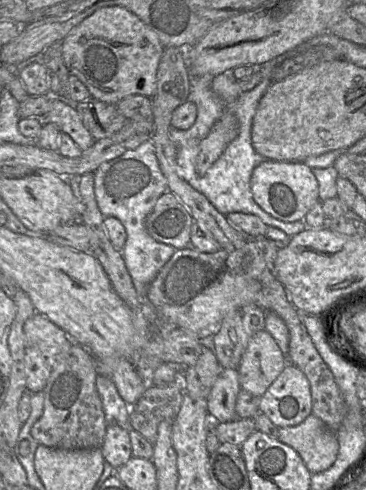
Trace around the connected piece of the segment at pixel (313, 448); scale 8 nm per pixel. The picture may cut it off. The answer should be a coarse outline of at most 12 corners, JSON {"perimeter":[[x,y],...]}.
{"perimeter":[[314,414],[280,427],[278,440],[296,450],[312,474],[339,452],[336,432]]}

